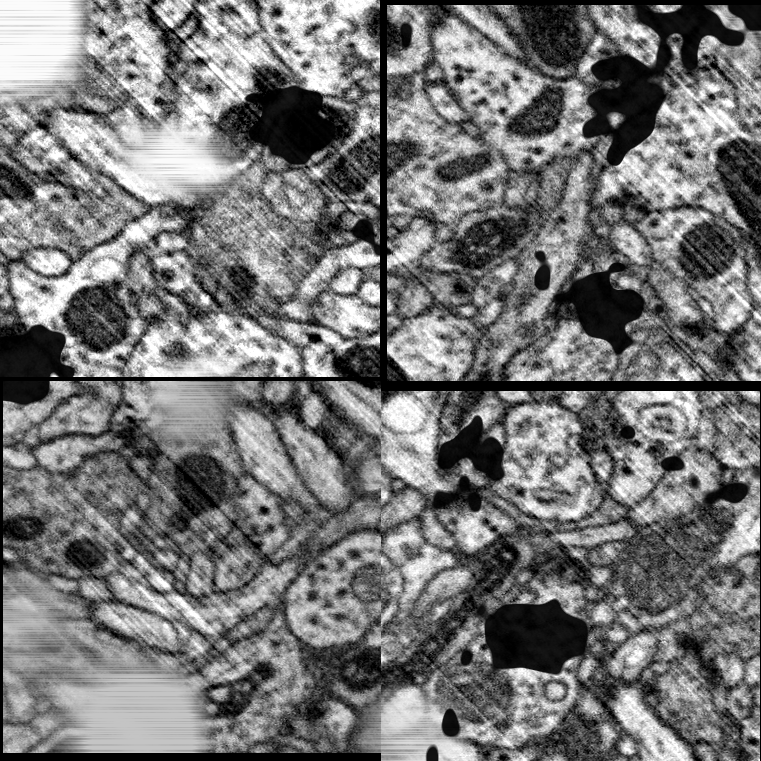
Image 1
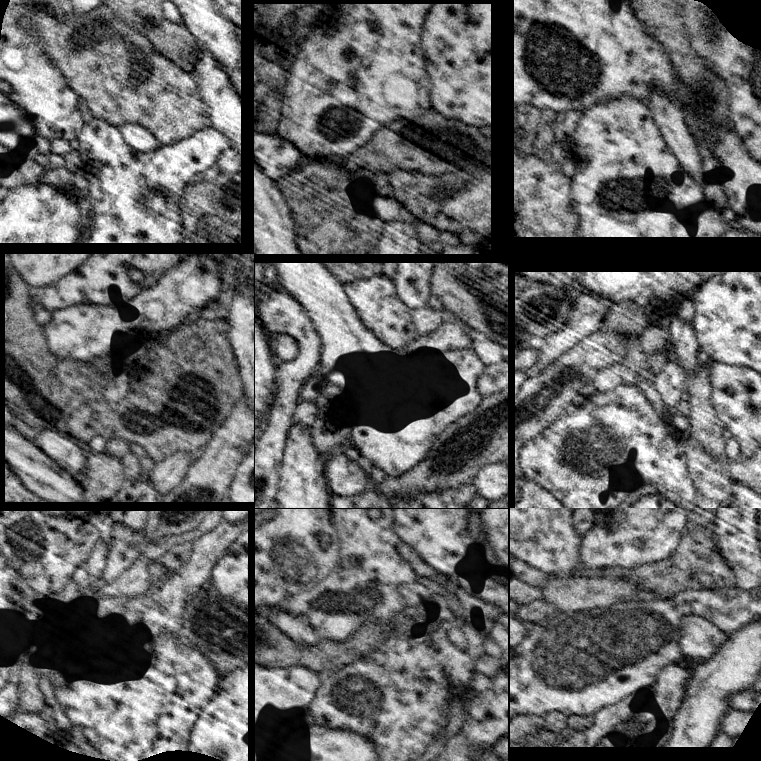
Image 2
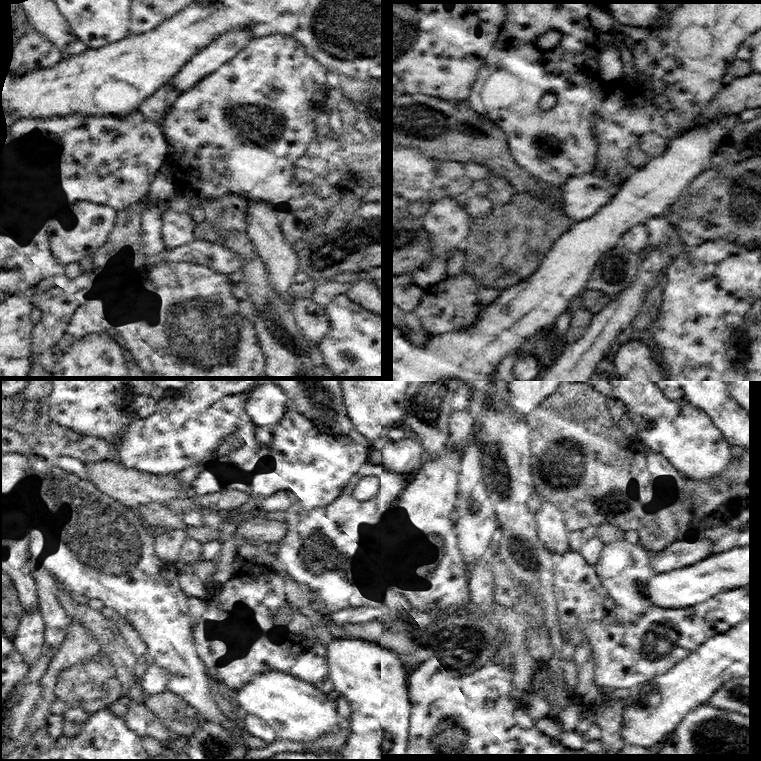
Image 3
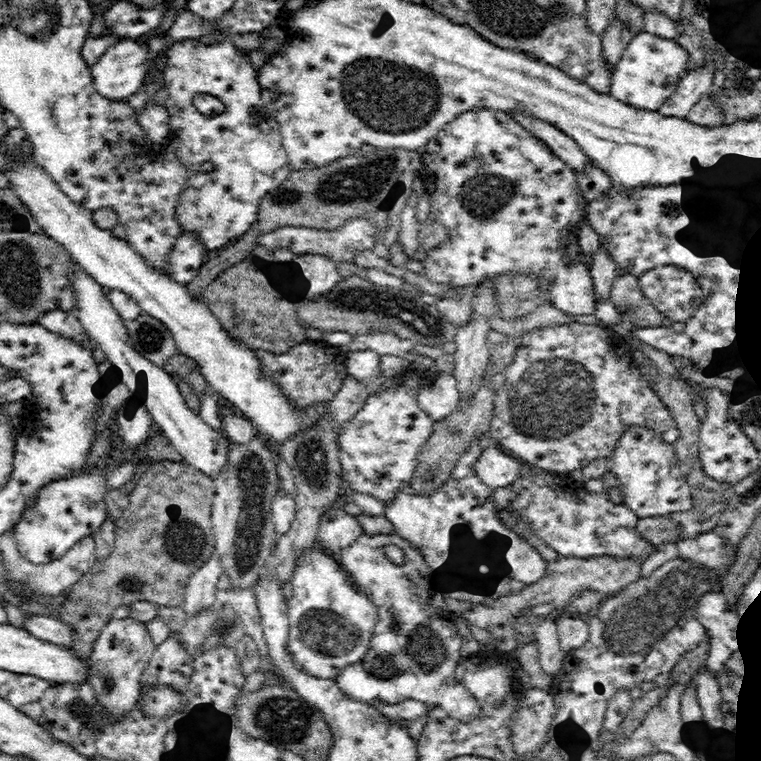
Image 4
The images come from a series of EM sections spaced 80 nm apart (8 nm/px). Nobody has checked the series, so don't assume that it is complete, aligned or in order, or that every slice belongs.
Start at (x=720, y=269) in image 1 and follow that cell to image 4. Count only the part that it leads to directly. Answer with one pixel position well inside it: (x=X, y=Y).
(x=672, y=289)

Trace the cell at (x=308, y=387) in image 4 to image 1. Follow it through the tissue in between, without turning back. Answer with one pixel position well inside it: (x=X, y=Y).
(x=347, y=315)

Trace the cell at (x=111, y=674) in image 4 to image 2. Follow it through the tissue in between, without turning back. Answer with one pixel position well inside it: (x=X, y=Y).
(x=104, y=475)

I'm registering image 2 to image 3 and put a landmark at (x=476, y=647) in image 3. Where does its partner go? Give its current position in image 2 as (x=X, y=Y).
(x=192, y=615)

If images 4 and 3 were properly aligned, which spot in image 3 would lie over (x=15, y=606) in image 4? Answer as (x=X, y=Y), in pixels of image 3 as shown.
(x=730, y=526)

